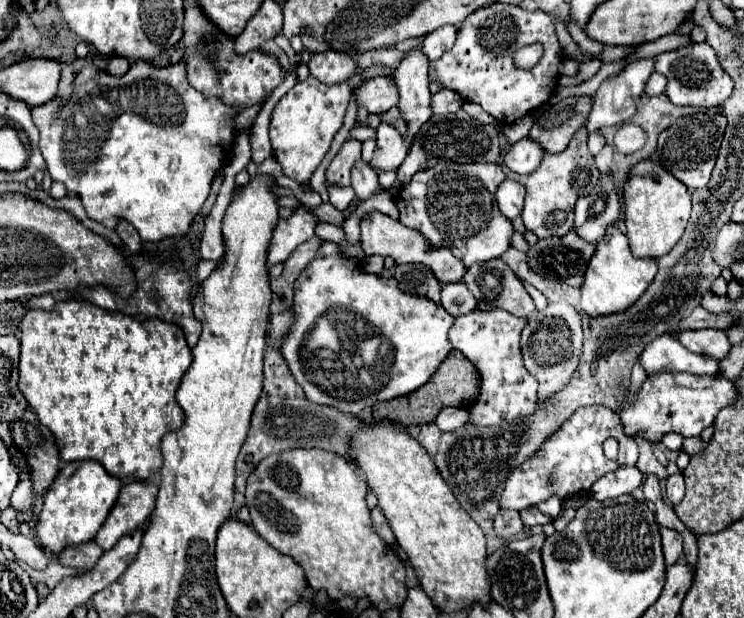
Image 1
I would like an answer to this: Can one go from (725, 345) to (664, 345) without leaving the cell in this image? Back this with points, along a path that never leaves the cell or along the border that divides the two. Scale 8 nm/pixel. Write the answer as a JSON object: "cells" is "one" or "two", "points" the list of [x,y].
{"cells":"two","points":[[676,335],[680,343],[688,351],[719,362]]}

